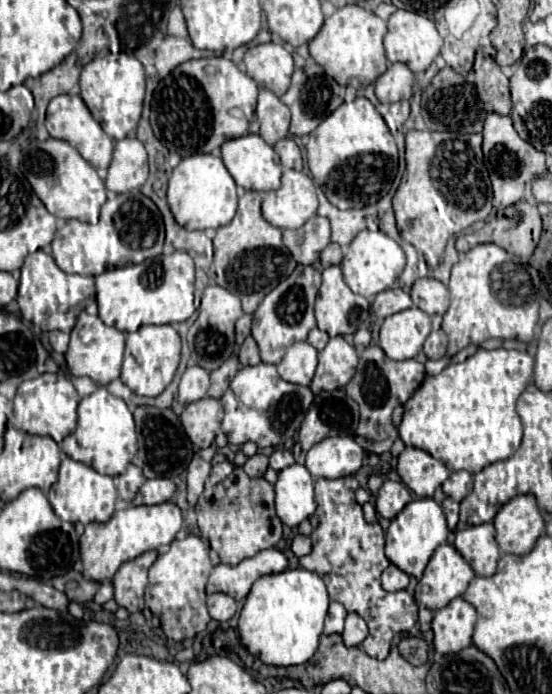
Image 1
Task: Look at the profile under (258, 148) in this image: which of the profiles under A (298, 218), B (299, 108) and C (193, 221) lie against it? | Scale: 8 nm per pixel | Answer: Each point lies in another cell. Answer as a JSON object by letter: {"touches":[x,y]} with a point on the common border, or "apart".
{"A":{"touches":[276,188]},"B":"apart","C":{"touches":[229,173]}}

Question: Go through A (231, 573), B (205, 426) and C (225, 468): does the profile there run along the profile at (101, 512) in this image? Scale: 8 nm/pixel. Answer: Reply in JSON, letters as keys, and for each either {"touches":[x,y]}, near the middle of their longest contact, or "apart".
{"A":"apart","B":"apart","C":"apart"}

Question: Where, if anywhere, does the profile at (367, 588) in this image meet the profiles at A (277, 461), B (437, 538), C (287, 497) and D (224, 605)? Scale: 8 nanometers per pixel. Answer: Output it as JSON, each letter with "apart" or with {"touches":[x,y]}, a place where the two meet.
{"A":"apart","B":{"touches":[384,550]},"C":{"touches":[314,499]},"D":"apart"}

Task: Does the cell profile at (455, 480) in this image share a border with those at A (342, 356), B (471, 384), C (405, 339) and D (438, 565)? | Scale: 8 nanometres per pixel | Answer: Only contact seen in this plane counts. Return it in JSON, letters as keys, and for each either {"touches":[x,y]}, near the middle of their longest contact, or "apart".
{"A":"apart","B":{"touches":[463,469]},"C":"apart","D":"apart"}

